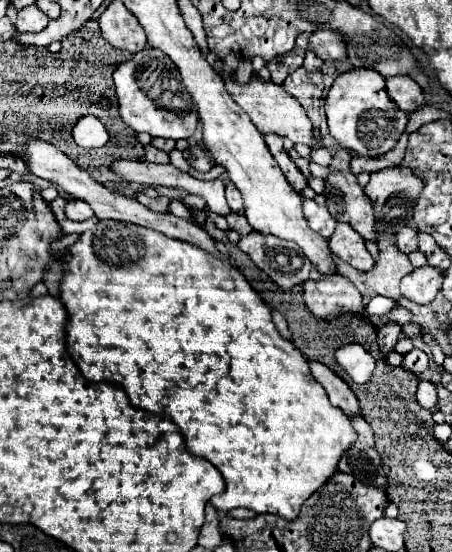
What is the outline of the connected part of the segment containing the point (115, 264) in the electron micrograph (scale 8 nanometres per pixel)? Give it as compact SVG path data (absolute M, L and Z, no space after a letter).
M113 219L99 221L95 229L81 233L79 241L71 245L69 253L65 255L61 301L69 313L67 349L73 361L77 361L81 373L89 381L109 381L121 385L133 407L145 409L149 413L153 411L155 415L169 415L169 419L181 429L187 449L193 451L193 455L201 455L213 461L213 465L221 471L227 489L221 497L211 499L211 505L221 513L227 513L235 507L245 507L255 513L273 513L287 521L297 519L301 505L337 473L339 459L357 441L357 433L351 425L349 415L329 403L325 389L311 375L309 359L291 343L291 339L283 339L279 335L267 303L257 295L257 291L253 291L241 271L237 271L229 263L213 259L209 253L199 251L199 247L193 247L191 243L165 237L159 231L133 223L121 223Z

